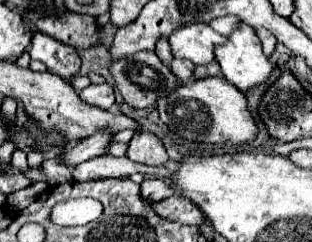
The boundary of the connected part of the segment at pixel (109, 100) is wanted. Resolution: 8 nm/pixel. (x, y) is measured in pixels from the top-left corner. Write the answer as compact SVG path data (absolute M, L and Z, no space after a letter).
M103 82L103 84L89 84L85 90L79 92L81 100L85 100L87 104L93 104L93 106L99 106L103 110L109 110L113 104L115 104L115 92L113 92L113 86Z

